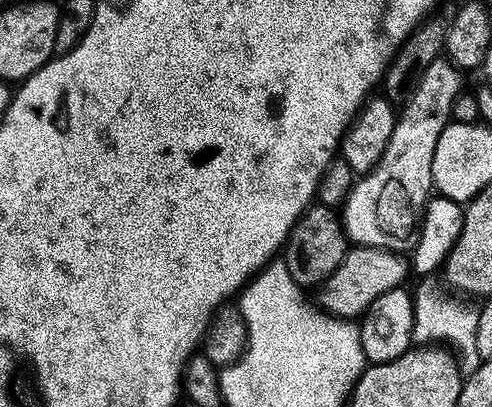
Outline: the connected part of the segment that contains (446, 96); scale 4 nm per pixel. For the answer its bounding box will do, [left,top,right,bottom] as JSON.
[342,60,465,252]

